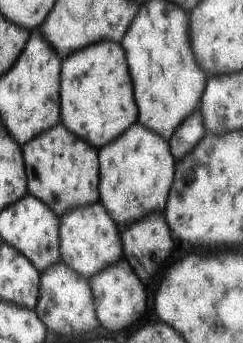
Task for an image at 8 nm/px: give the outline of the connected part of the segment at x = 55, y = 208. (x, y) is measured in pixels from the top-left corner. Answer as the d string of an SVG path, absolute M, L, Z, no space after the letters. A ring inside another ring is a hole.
M62 122L24 144L23 157L27 167L27 193L46 202L58 218L76 206L99 201L98 150L72 134Z

